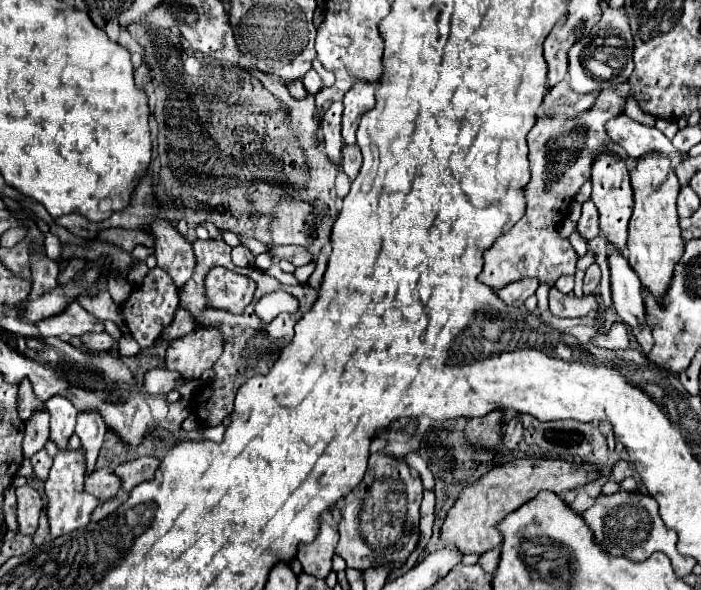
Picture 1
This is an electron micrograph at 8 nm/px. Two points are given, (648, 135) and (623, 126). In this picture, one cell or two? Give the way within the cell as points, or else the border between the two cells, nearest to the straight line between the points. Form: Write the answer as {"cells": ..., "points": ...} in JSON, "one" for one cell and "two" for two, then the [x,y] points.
{"cells":"one","points":[[642,131]]}

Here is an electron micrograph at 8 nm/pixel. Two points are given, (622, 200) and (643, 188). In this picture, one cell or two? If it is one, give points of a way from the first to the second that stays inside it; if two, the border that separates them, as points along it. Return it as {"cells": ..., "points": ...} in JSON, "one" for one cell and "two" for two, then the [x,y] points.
{"cells":"two","points":[[624,252],[627,248],[627,227],[633,212],[634,205],[633,190],[631,187],[629,172]]}

